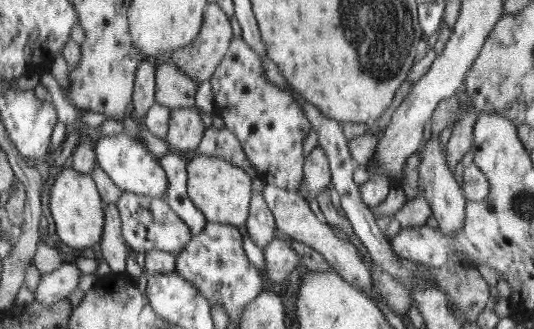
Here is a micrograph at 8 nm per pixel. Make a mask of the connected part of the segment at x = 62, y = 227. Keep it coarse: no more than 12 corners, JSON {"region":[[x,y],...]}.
{"region":[[64,167],[50,189],[56,235],[79,250],[100,243],[102,195]]}

